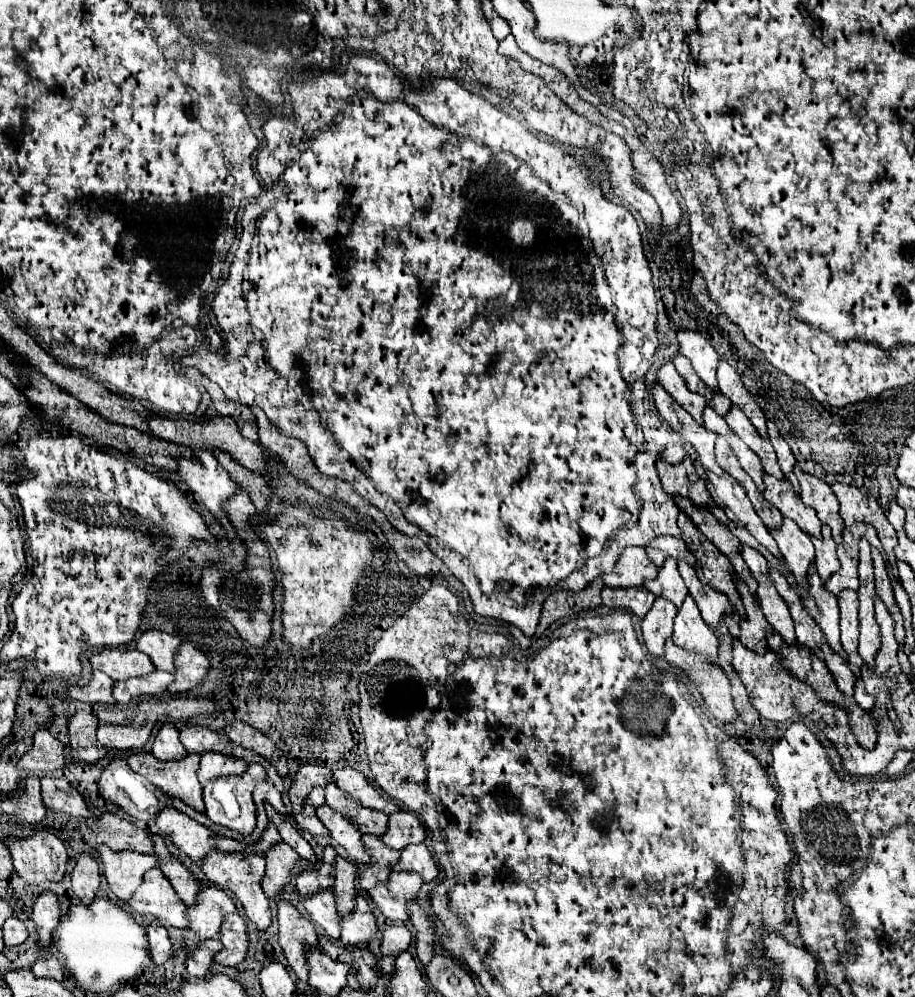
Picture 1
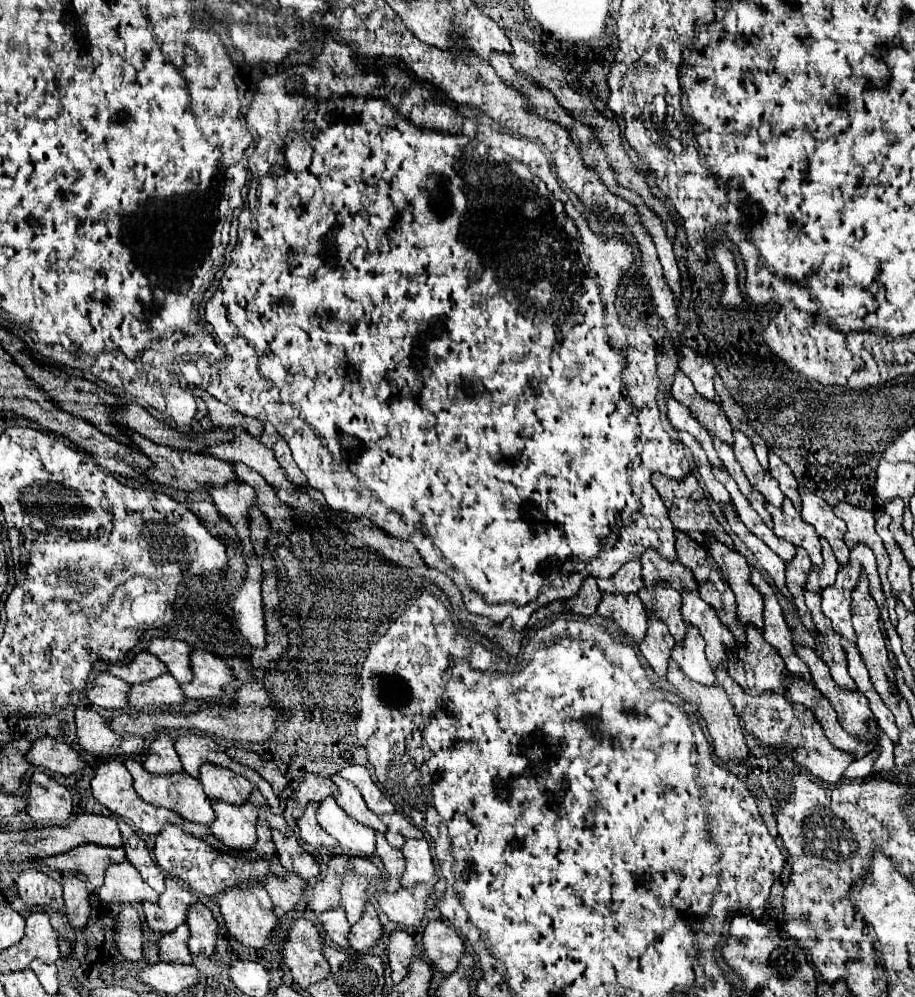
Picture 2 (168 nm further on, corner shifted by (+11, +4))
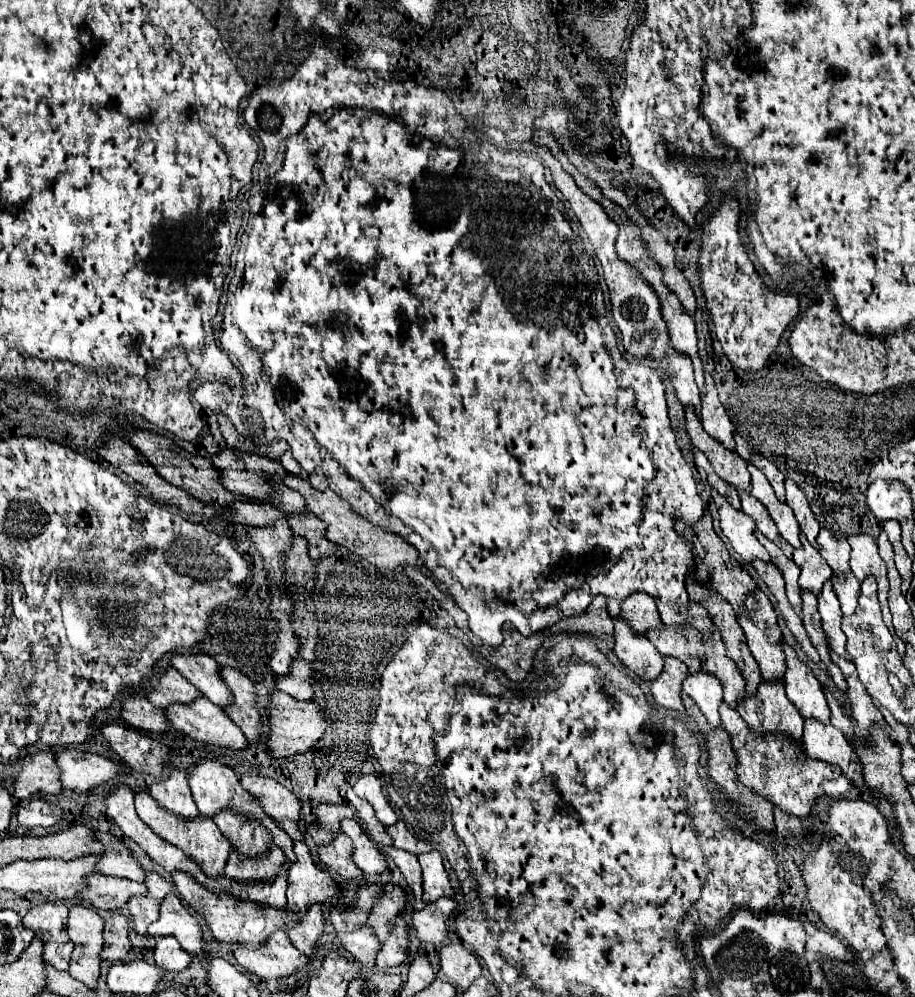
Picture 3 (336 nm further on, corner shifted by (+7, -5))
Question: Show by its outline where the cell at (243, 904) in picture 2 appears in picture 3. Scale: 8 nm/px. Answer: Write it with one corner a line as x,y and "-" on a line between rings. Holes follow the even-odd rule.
280,928
272,934
272,938
262,942
258,950
248,950
244,944
232,944
232,952
240,966
258,974
262,980
294,974
308,964
308,956
298,952

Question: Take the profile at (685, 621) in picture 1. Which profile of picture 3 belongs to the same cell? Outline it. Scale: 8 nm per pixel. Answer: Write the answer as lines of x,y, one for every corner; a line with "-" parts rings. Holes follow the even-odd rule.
702,670
698,674
688,674
682,682
682,690
698,704
712,726
720,726
718,706
722,702
722,686
710,672

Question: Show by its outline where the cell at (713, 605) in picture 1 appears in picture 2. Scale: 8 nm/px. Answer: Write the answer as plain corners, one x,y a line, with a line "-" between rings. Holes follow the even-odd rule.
686,591
682,595
682,617
686,625
694,625
706,641
706,657
714,669
728,663
728,651
736,657
736,643
730,629
720,623
716,611
700,599
698,591

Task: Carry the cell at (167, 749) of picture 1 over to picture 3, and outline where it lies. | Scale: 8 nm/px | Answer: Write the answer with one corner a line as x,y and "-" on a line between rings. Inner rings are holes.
170,768
170,776
162,784
152,784
150,794
160,802
160,806
174,814
184,818
194,818
200,814
192,798
186,774
178,768

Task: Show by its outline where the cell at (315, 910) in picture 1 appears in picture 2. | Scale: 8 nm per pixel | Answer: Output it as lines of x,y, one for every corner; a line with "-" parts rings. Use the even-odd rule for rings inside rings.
338,907
336,911
326,911
326,913
320,913
318,915
322,927
326,929
326,933
330,935
330,939
334,939
336,945
340,947
348,947
350,949
350,943
348,943
348,933
350,933
350,923
346,919
346,913
342,907

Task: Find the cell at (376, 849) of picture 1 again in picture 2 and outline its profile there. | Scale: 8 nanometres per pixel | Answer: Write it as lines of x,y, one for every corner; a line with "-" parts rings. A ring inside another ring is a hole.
376,833
376,853
382,857
382,861
386,865
386,871
390,875
388,891
390,893
398,891
398,887
402,887
400,885
402,871
406,871
406,857
402,855
402,849
390,847
390,843
386,841
386,837
382,833

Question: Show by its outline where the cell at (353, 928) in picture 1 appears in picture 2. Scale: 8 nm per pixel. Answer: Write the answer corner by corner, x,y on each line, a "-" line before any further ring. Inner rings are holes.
368,909
362,919
352,925
352,931
350,931
350,943
352,943
352,949
356,951
368,951
372,949
382,937
382,923
378,919
378,911
374,909
374,913

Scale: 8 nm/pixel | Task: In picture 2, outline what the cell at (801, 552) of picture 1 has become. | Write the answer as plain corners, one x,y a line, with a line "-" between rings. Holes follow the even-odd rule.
798,547
798,553
796,553
794,561
790,561
786,565
786,587
794,597
794,603
798,607
798,615
802,619
802,625
812,633
812,637
816,637
818,631
816,631
816,627
812,623
812,617
810,617
810,611
804,603
804,585
806,585
810,567
812,567
812,563
806,557
806,551
802,551
802,547

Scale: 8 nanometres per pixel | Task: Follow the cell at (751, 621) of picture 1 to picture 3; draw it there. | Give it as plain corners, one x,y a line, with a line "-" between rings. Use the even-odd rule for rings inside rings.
762,680
756,694
746,694
744,700
738,700
738,712
750,724
750,730
760,730
762,726
766,734
790,734
796,742
802,738
804,718
798,708
786,698
782,680

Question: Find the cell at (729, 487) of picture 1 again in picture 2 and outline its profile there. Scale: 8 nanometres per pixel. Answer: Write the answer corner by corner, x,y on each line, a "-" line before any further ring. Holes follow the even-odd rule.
730,505
724,507
724,513
726,513
726,521
730,523
732,531
738,535
738,539
742,539
746,543
746,547
752,551
752,555
760,561
760,565
768,571
768,575
772,577
776,589
792,603
792,595
788,593
786,589
786,583
784,583
784,563
782,559
778,559
778,555
774,555
774,551
770,551
766,547
766,543
762,543
756,535
752,535
750,531
746,531
746,527
740,523
740,519
734,515
734,509

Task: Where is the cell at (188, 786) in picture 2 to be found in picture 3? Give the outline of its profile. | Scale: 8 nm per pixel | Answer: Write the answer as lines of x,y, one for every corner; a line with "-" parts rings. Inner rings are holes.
138,790
136,796
134,796
134,800
136,800
136,812
138,812
138,816
140,816
158,836
162,836
162,838
168,840
170,844
182,848
190,858
198,860
198,864
202,864
202,868
204,868
206,874
210,874
210,876
222,874
224,864
226,864
226,856
228,856
228,852
230,852
230,842
228,842
228,838
218,830
218,826
214,824
212,818
208,818
208,816
198,816
196,820
194,820
194,818
192,818
192,820
186,820
186,818
182,818
182,816
176,816
176,814
168,812
166,808
162,808
162,806
148,794
148,790

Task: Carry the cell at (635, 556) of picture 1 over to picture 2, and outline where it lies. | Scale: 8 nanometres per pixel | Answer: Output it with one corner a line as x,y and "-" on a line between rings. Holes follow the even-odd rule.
632,559
616,575
610,579
598,579
598,587
604,593
614,593
614,595
630,595
638,593
644,587
644,579
640,573
640,561

